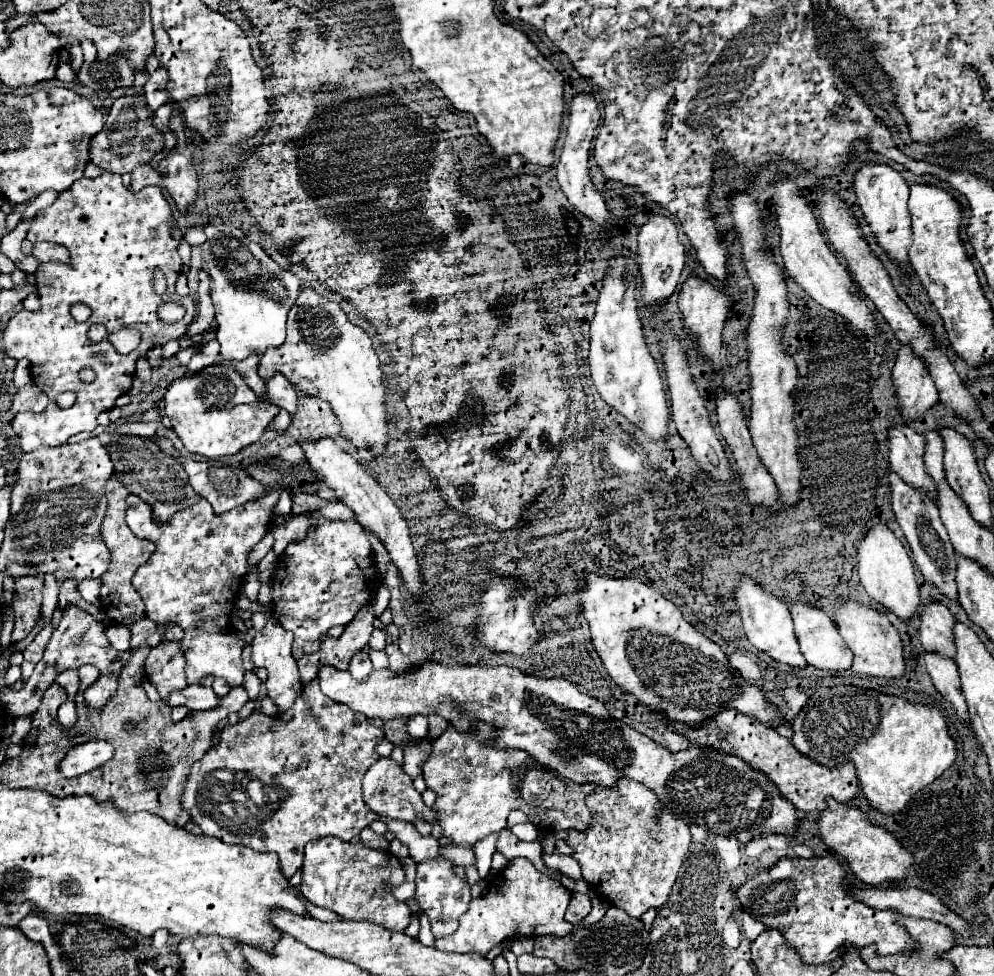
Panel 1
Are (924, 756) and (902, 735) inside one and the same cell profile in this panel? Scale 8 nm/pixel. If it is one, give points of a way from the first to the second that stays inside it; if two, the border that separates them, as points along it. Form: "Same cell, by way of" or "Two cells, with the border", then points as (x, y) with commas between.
Same cell, by way of (909, 751)

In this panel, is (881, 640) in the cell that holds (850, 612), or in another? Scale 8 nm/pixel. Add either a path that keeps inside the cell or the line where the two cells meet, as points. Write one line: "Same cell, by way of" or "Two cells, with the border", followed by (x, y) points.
Same cell, by way of (875, 640)

